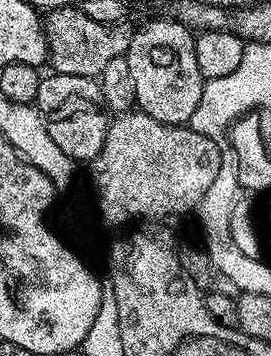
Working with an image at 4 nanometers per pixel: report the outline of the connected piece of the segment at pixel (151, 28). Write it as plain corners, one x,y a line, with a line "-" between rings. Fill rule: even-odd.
180,20
149,21
146,25
138,24
134,28
131,47
125,52
136,108
164,125
188,126
191,115
195,115
195,107
199,107
206,80
199,71
199,65
195,63
194,40
194,34

